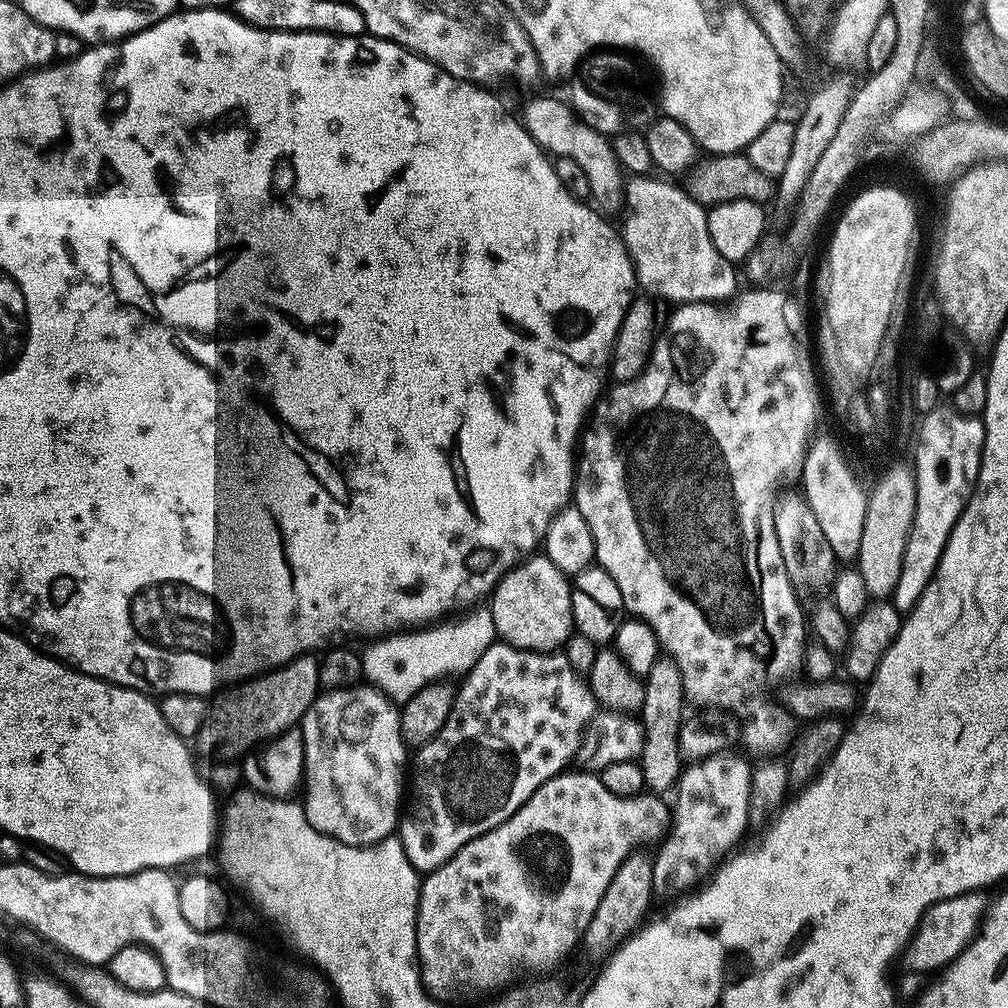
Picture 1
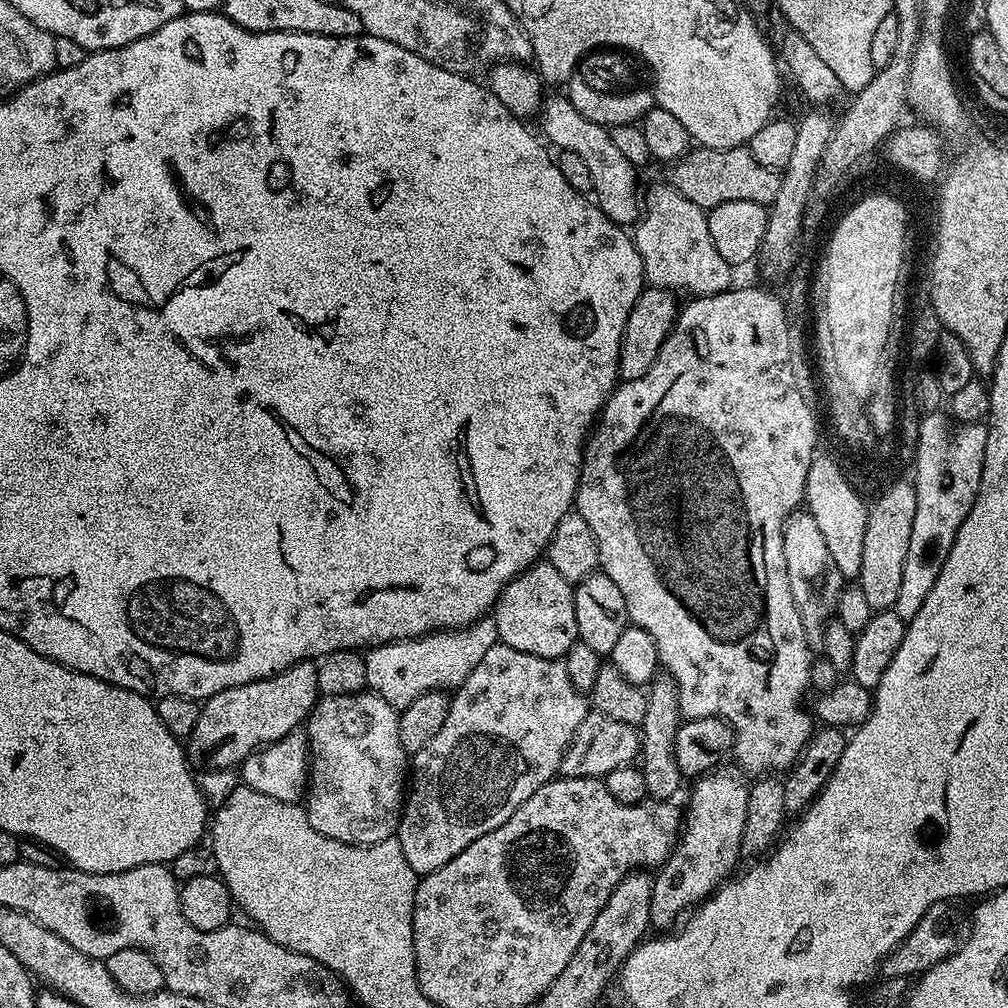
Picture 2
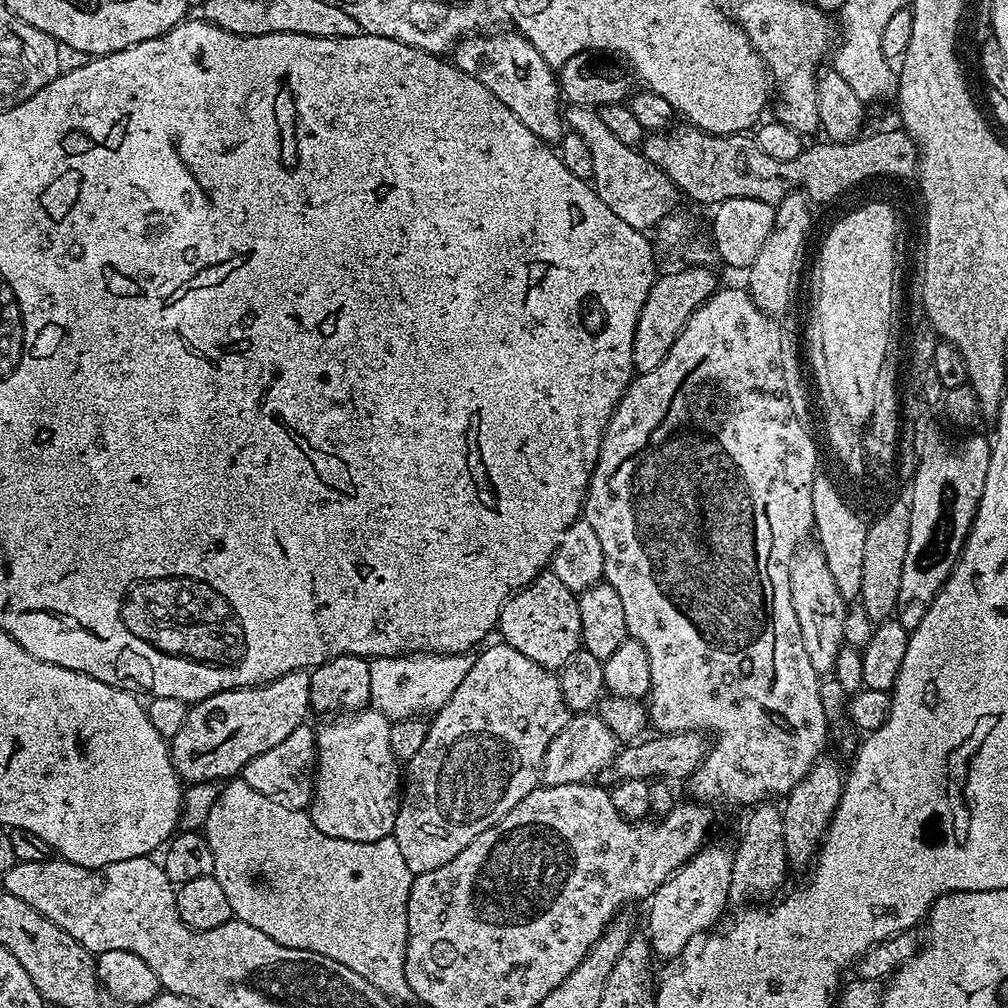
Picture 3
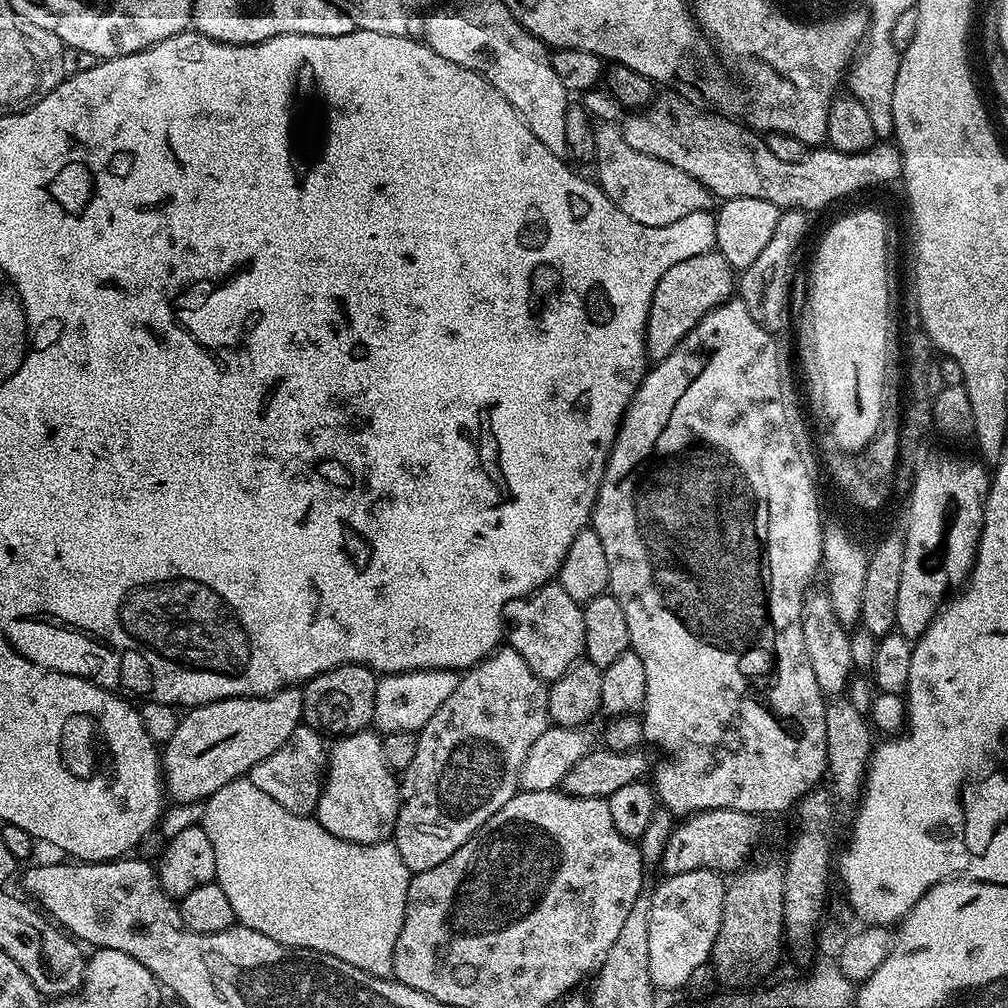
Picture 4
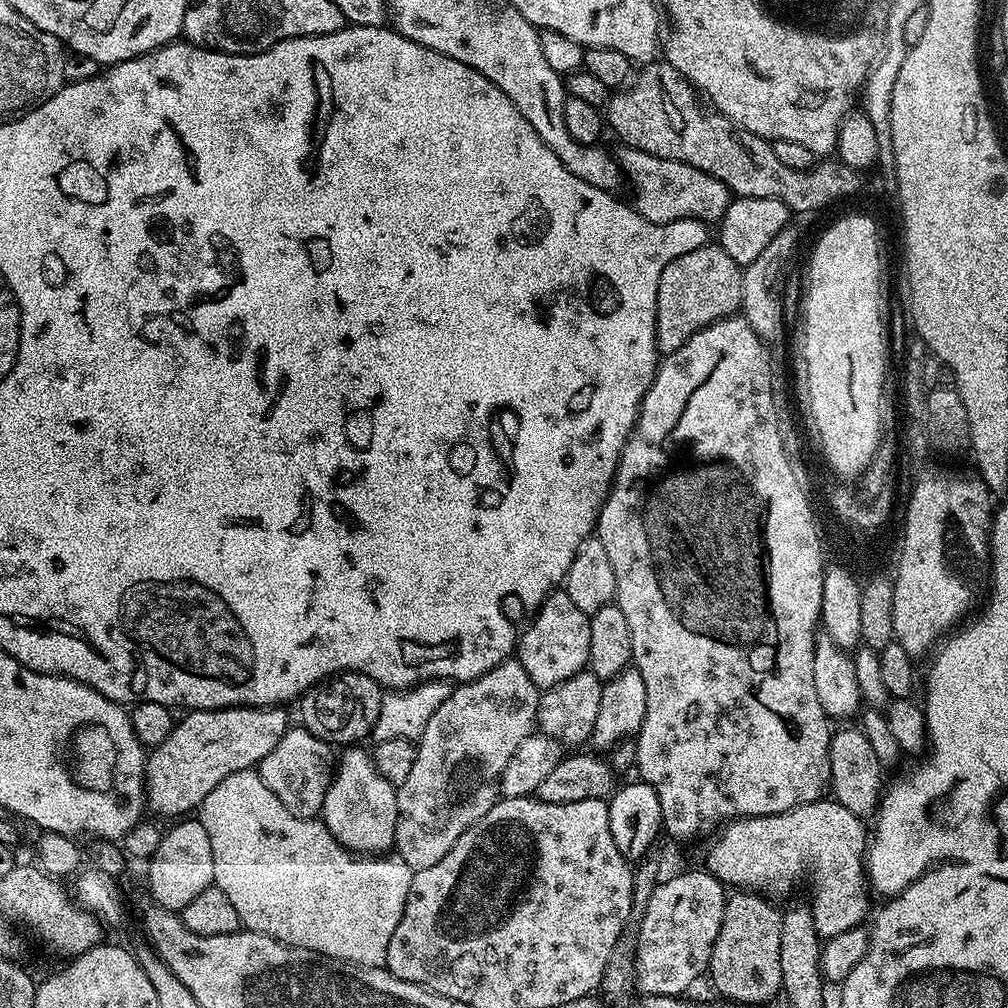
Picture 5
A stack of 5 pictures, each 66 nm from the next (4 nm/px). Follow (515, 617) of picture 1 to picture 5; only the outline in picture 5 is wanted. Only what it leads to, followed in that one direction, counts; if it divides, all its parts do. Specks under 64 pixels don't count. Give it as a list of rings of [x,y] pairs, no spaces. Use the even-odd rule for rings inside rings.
[[[563,590],[554,591],[544,599],[539,608],[535,609],[534,616],[536,616],[536,620],[530,621],[528,629],[525,632],[523,629],[519,633],[514,649],[515,659],[520,661],[522,670],[526,670],[526,674],[530,674],[530,682],[534,682],[537,688],[543,690],[558,686],[562,682],[566,682],[566,678],[574,678],[574,674],[585,671],[590,658],[589,616],[582,610],[578,610],[578,606],[574,606],[574,601]]]

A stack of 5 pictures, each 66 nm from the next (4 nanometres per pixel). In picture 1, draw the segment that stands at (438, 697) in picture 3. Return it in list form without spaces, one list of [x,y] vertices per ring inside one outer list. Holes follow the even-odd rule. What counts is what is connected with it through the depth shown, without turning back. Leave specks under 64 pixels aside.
[[[476,606],[461,616],[464,616],[461,620],[448,618],[431,626],[393,632],[390,636],[373,639],[369,643],[372,645],[362,652],[363,679],[383,696],[387,696],[393,704],[402,706],[410,698],[414,698],[418,690],[422,690],[427,684],[433,684],[435,680],[456,678],[456,675],[459,677],[468,673],[478,662],[478,658],[486,654],[489,646],[497,643],[498,637],[491,607]]]

